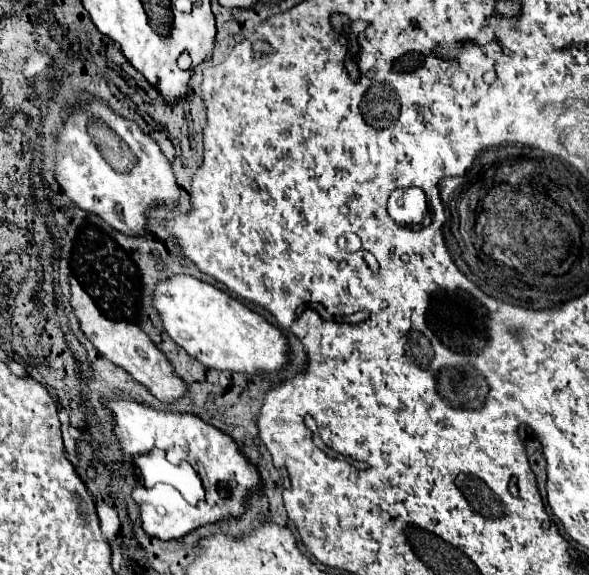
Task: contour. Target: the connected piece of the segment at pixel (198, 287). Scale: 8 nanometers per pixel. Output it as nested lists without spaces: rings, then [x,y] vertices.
[[[174,275],[156,283],[152,303],[168,337],[206,367],[258,373],[276,371],[286,363],[288,343],[284,335],[262,315],[250,311],[238,299],[226,295],[214,285],[190,275]]]

